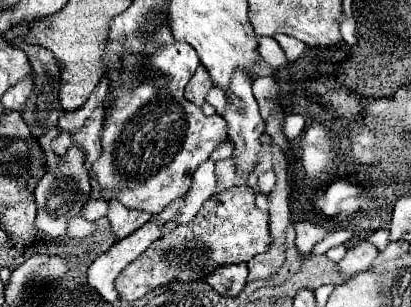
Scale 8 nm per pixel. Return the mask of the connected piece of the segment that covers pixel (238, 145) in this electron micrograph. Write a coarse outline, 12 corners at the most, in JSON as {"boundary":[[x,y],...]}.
{"boundary":[[233,72],[225,112],[237,172],[251,174],[261,158],[265,122],[259,116],[251,78]]}

